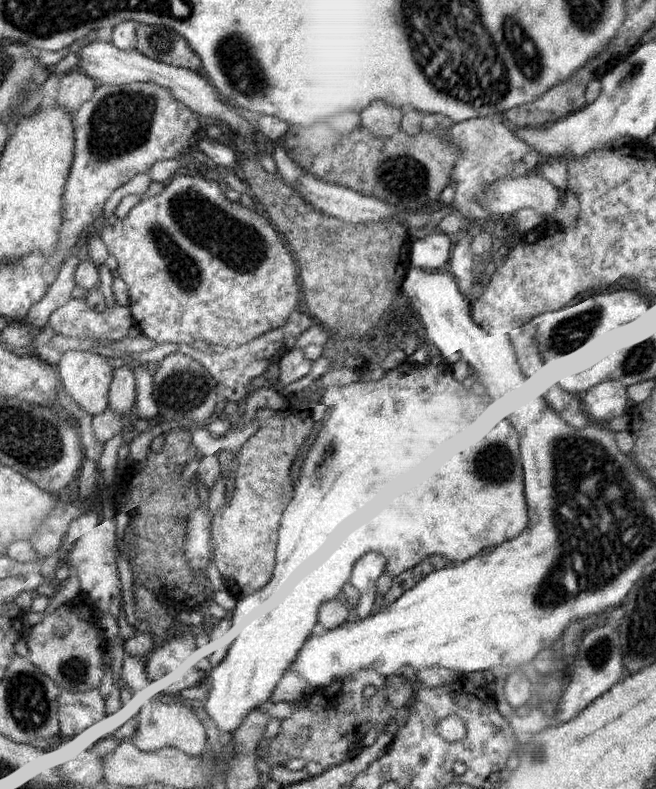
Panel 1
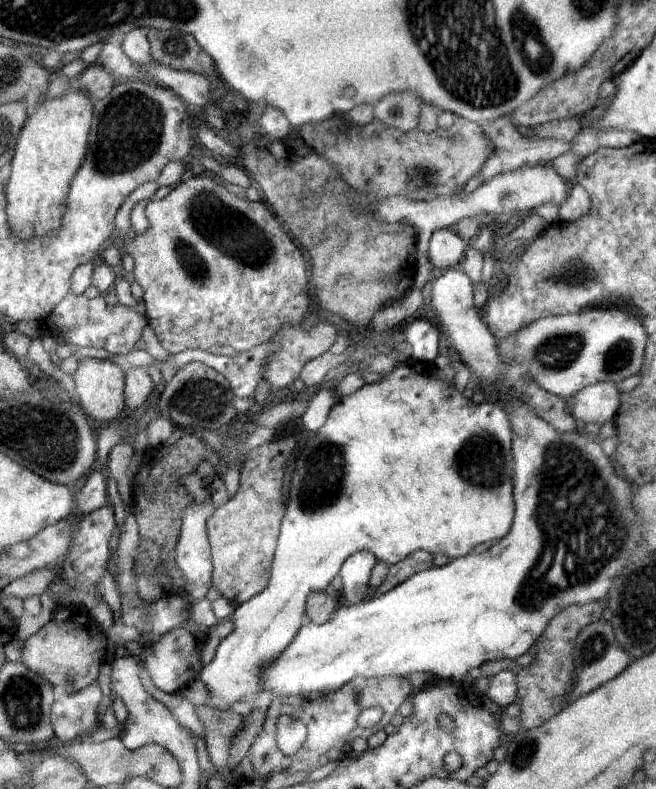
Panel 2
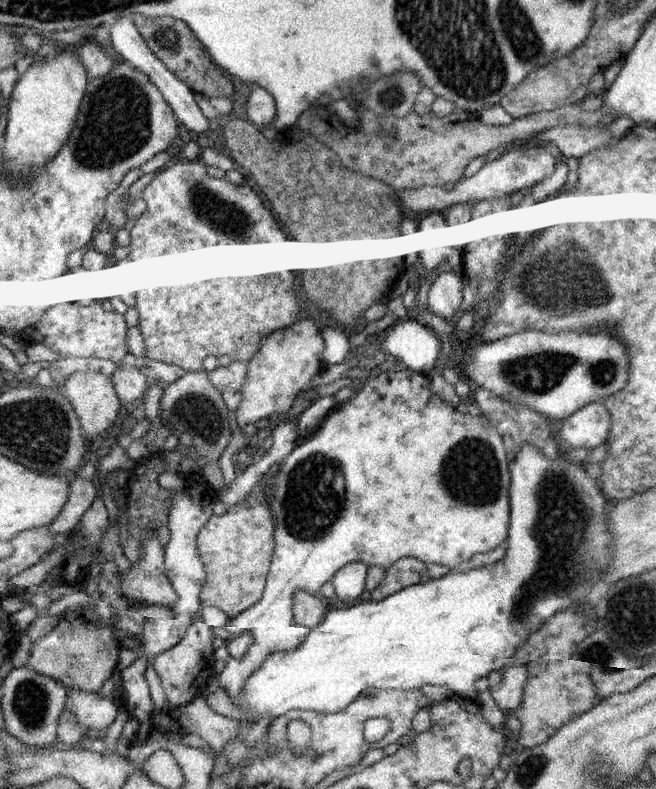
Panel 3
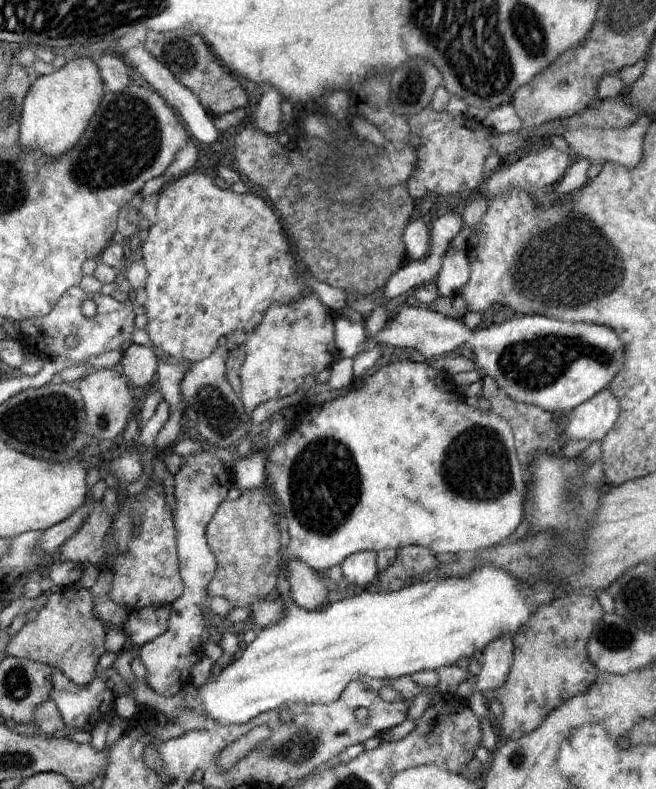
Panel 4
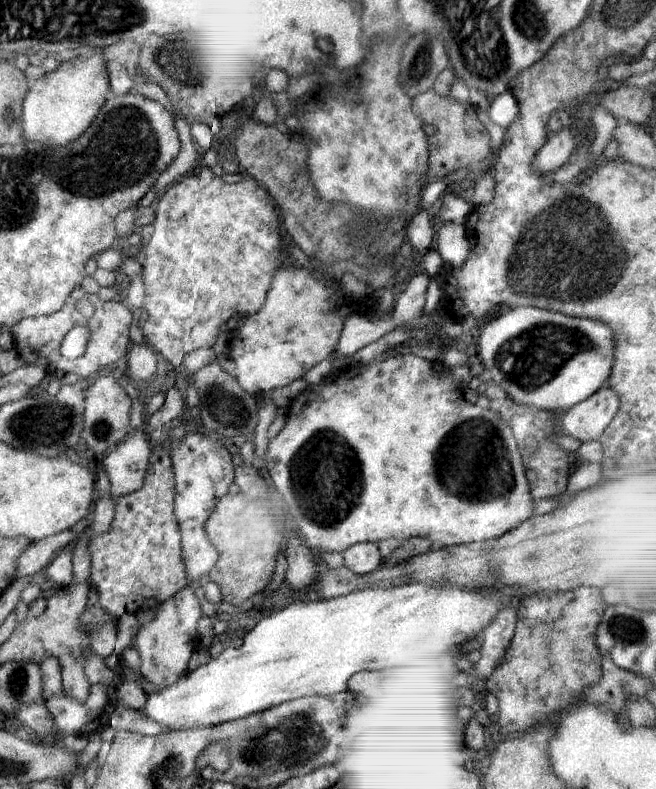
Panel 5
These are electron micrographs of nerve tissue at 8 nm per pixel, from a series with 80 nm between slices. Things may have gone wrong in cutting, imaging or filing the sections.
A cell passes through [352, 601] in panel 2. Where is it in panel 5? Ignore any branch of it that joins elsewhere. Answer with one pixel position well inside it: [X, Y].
[366, 558]

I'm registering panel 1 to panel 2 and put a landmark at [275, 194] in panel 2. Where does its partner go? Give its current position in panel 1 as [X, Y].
[264, 192]

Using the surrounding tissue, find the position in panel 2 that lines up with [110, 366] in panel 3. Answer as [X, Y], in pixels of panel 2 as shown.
[119, 359]

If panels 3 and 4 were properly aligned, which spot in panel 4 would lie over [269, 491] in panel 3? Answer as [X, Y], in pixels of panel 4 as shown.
[277, 474]

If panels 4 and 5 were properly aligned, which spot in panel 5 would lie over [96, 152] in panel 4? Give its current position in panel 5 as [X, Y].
[95, 159]

